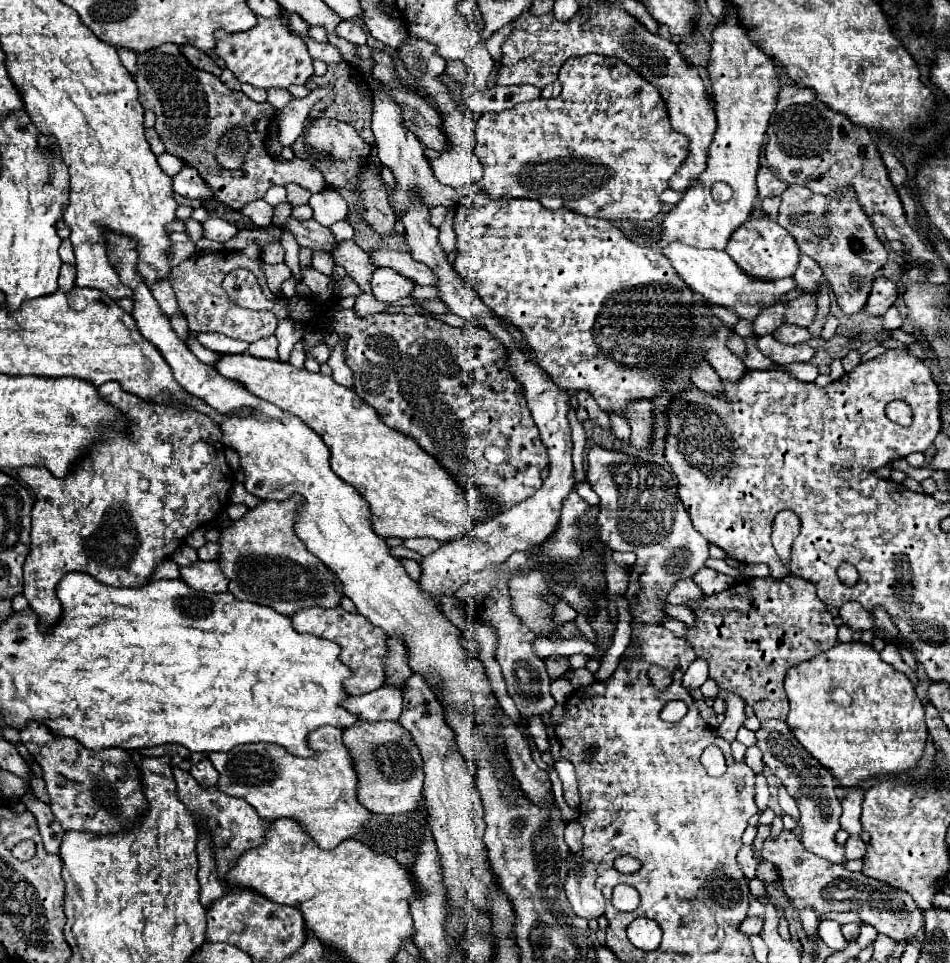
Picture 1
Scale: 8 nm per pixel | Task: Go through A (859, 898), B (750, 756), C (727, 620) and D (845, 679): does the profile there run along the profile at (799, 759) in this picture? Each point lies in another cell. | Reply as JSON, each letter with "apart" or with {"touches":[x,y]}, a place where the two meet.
{"A":{"touches":[816,854]},"B":{"touches":[761,753]},"C":{"touches":[773,718]},"D":{"touches":[810,754]}}

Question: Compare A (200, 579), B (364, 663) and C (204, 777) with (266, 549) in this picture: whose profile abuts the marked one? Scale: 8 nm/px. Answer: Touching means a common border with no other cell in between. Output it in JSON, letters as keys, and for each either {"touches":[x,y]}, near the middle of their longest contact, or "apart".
{"A":{"touches":[223,573]},"B":{"touches":[314,607]},"C":"apart"}

